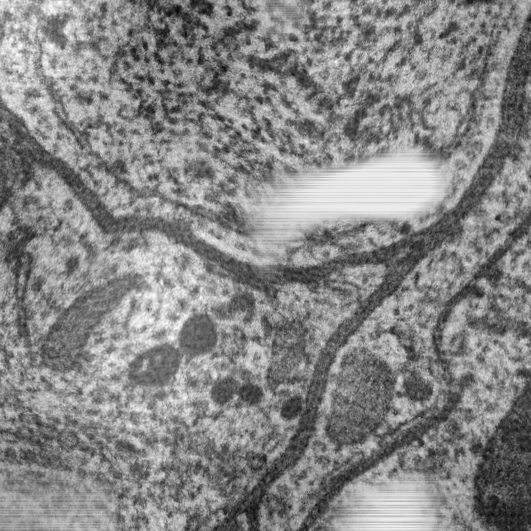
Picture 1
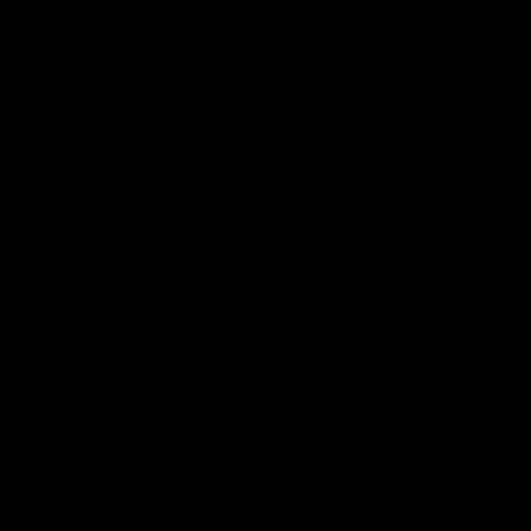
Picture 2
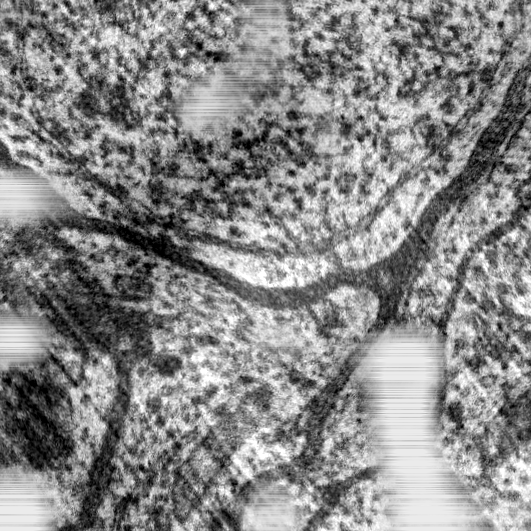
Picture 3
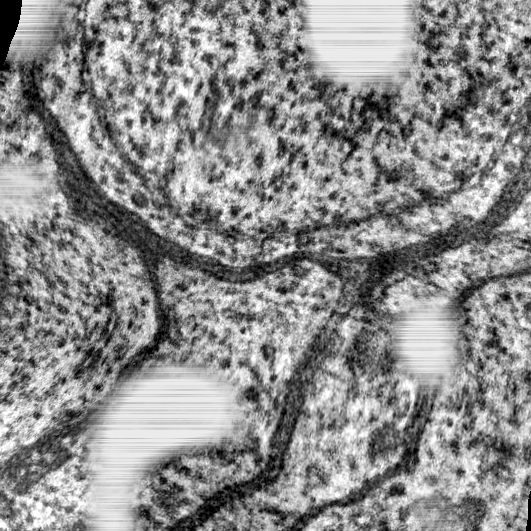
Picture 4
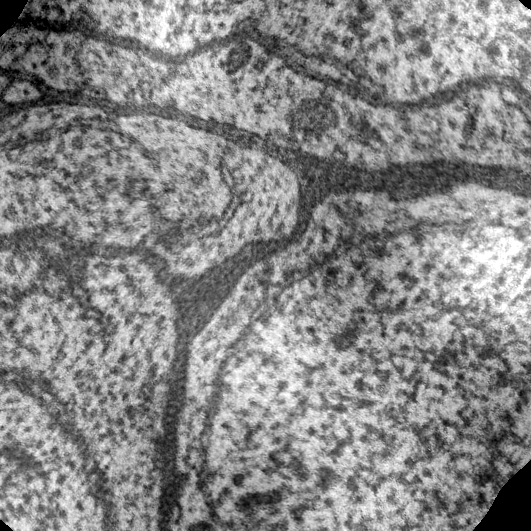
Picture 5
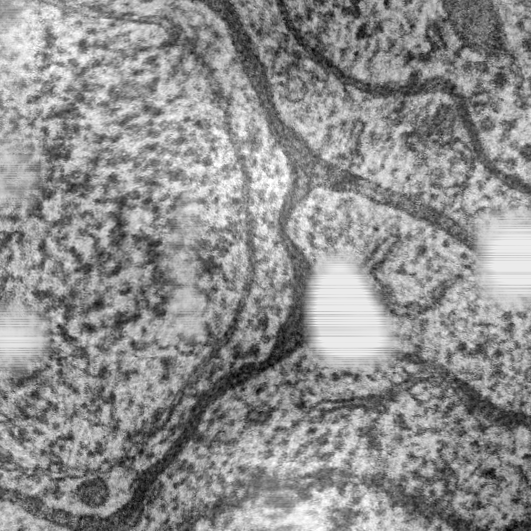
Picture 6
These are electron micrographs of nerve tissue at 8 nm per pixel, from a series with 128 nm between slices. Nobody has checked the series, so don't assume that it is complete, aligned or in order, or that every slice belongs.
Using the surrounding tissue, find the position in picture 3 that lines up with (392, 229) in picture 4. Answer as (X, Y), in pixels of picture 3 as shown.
(390, 217)

